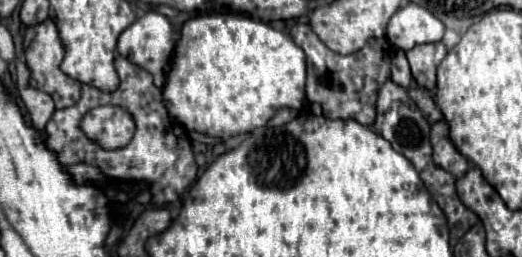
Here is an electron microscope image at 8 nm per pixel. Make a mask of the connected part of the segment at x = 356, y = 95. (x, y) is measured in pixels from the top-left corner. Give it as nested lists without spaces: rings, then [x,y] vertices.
[[[296,23],[290,35],[308,59],[308,101],[320,103],[328,119],[354,119],[362,125],[372,125],[376,119],[378,89],[390,79],[390,55],[384,43],[372,39],[362,51],[340,55],[328,49],[306,23]]]

